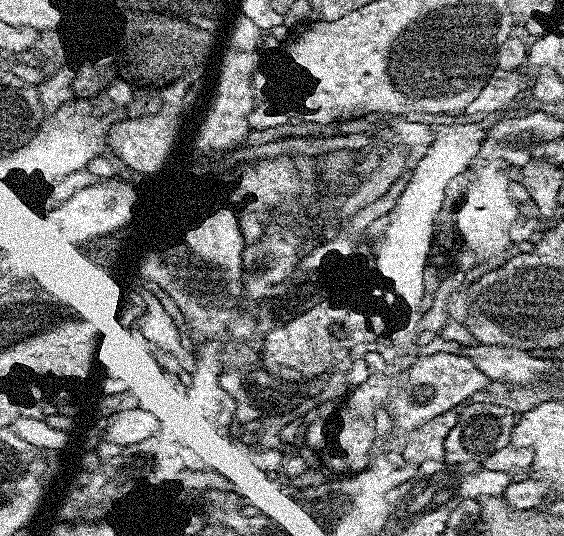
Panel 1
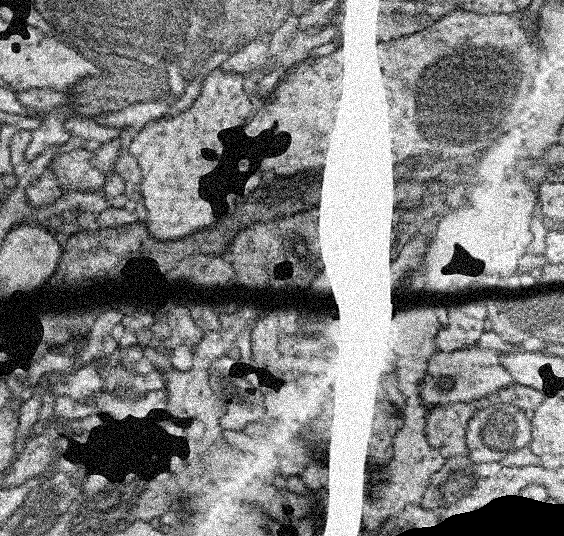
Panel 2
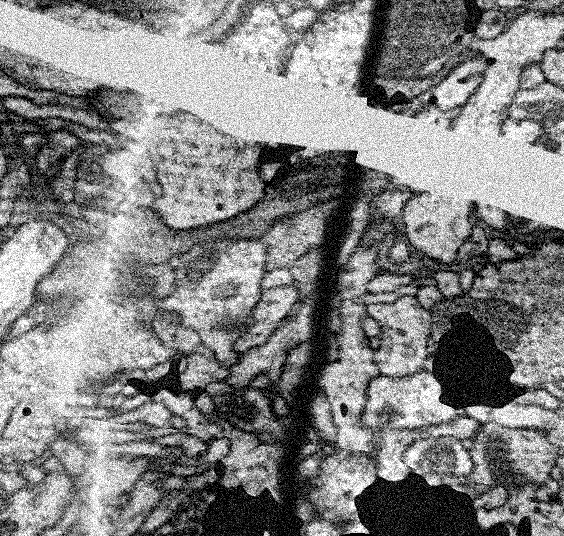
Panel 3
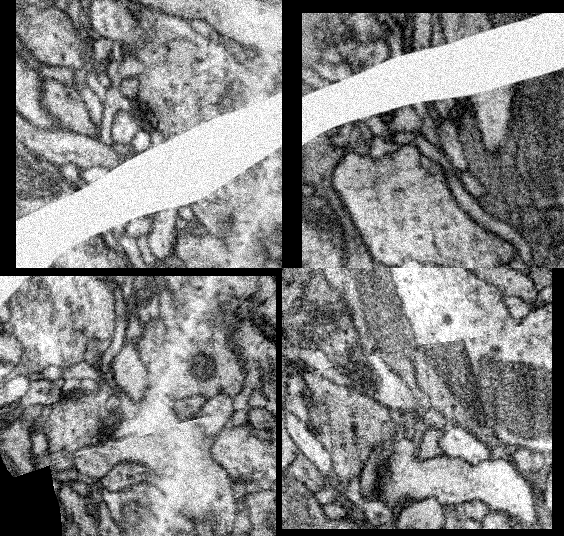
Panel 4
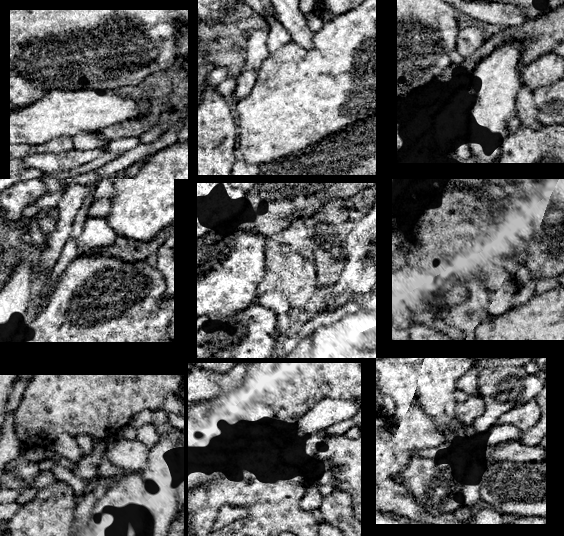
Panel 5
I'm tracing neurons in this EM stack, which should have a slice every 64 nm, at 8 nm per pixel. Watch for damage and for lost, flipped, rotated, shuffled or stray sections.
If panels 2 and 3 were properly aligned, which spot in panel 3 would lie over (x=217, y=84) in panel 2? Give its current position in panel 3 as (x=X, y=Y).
(x=254, y=8)

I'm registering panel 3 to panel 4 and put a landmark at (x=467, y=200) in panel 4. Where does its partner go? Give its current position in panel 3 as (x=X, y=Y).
(x=216, y=40)

